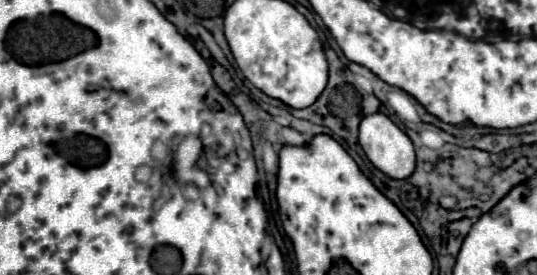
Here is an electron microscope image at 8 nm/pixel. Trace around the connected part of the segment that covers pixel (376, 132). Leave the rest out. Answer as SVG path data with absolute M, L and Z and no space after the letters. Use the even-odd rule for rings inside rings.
M370 114L360 122L360 146L366 152L368 160L390 178L404 180L414 172L416 156L410 138L384 114Z

